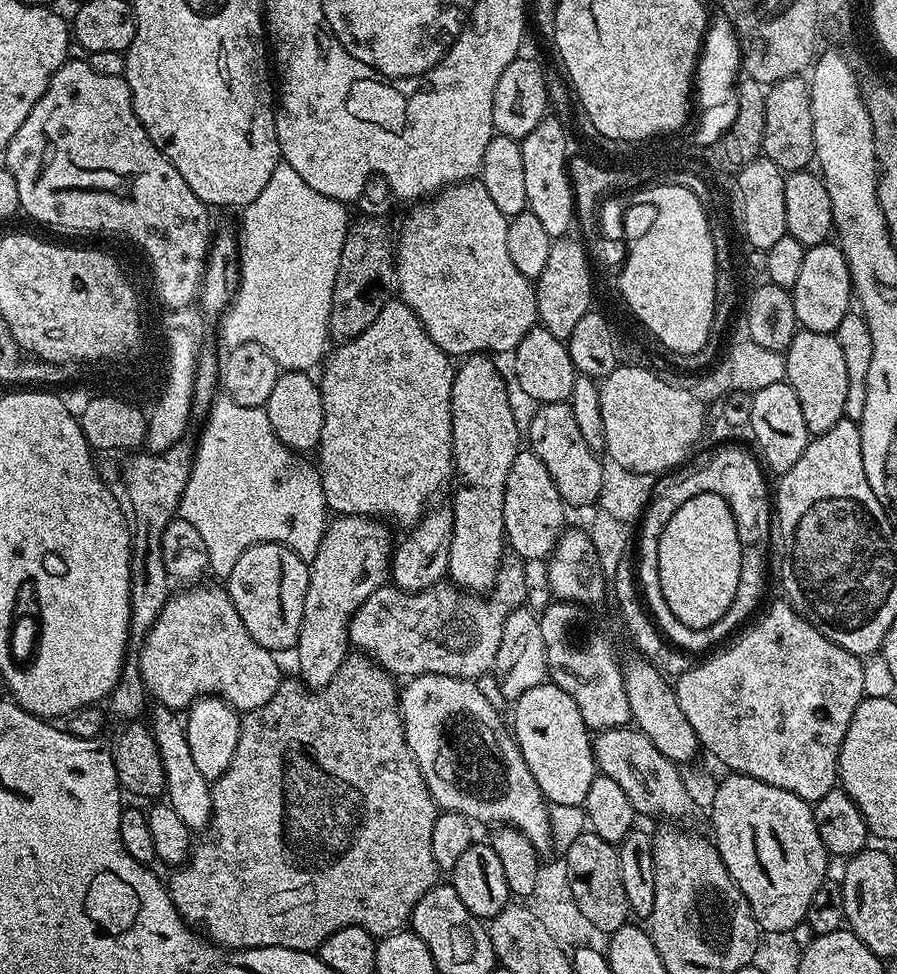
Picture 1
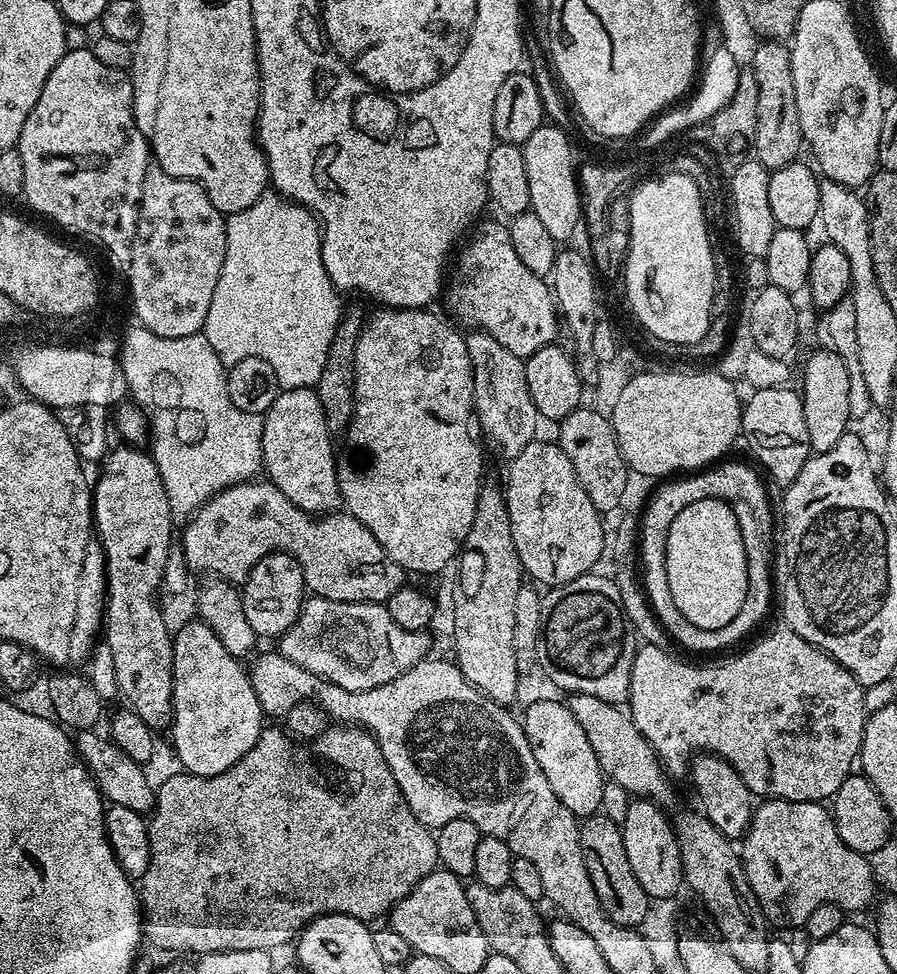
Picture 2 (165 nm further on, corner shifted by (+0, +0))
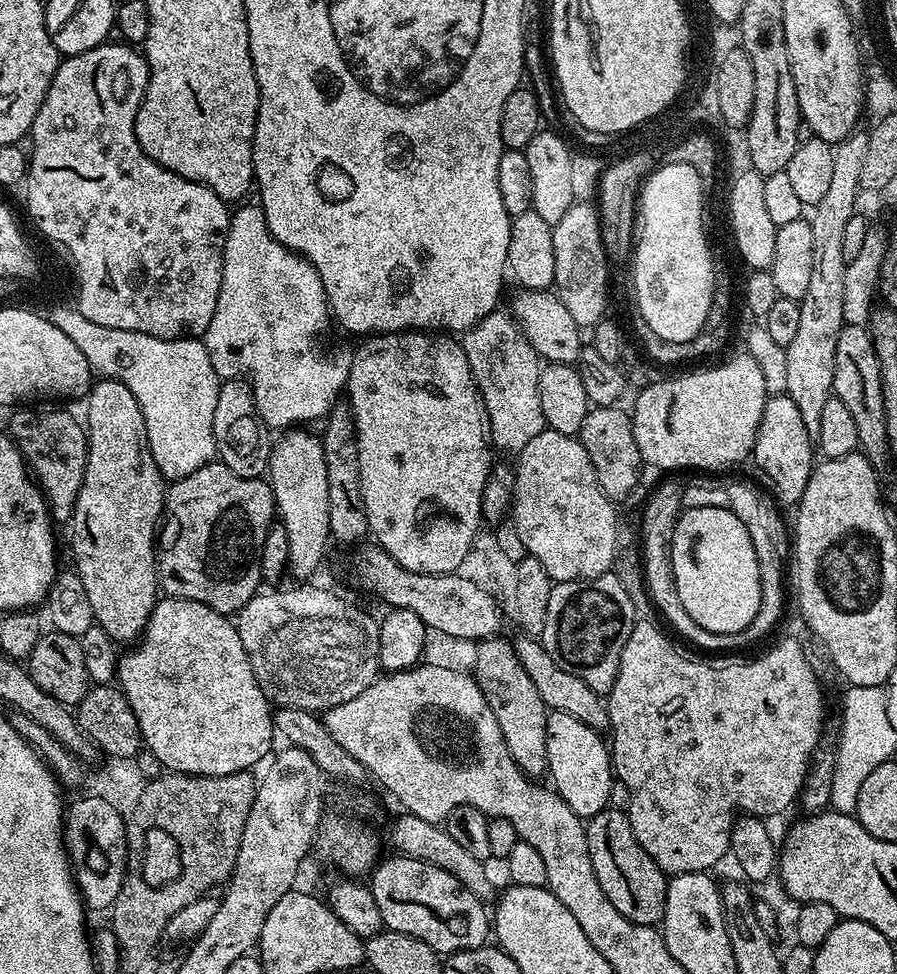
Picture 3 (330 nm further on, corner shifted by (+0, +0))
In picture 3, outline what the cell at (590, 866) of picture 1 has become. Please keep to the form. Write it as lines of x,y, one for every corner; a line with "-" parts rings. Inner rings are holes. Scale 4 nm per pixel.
611,806
606,807
591,816
586,831
588,853
598,886
602,886
602,894
610,898
614,910
618,910
618,914
625,916
631,924
659,925
664,919
668,880
660,867
642,850
638,838
634,838
627,815

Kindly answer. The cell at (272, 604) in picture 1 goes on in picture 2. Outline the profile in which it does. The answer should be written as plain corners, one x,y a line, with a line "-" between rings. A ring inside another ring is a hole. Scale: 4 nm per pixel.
277,550
262,557
249,570
242,587
244,587
244,597
239,597
240,609
244,612
246,622
250,624
250,630
256,632
257,637
260,638
283,636
284,631
300,616
306,603
303,567
297,564
295,558
289,556
284,550

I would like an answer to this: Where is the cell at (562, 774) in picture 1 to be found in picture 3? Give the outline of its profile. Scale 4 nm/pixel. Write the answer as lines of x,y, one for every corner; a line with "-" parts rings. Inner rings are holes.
549,711
544,722
544,758
547,775
552,775
551,783
560,797
574,810
574,814
581,818
591,818
604,808
609,807
608,799
614,783
614,760
610,755
610,748
604,745
601,736
595,729
578,722
565,712

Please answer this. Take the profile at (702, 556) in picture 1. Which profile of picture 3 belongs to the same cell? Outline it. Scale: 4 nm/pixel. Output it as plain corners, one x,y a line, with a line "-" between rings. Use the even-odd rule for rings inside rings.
714,506
684,508
672,535
672,577
690,618
714,634
744,631
758,614
762,593
760,567
746,526
730,510

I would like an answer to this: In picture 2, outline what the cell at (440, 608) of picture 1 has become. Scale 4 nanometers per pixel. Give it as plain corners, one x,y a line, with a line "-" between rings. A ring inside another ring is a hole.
317,598
317,600
309,599
305,603
300,616
297,617
296,621
290,625
290,627
284,631
284,635
279,637
278,640
278,651
280,655
284,656
290,662
294,662
298,667
304,669
305,672
313,674
315,676
325,676
325,681
338,684
341,688
344,688
348,692
365,692
371,688
377,688
382,686
386,682
390,682
394,678
398,678
406,670
410,670
414,665
419,664
421,660
425,659
429,655
428,652
428,635
427,631
411,632
406,630
402,626
398,626
390,618
387,607
380,602
353,602
347,604
341,600
326,600
323,598

